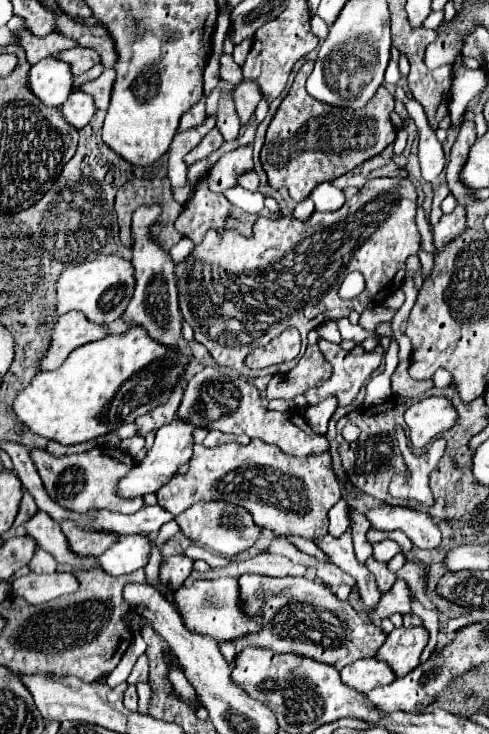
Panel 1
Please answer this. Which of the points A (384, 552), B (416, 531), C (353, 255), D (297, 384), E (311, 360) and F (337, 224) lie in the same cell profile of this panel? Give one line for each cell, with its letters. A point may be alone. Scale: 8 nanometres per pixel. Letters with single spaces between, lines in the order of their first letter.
A
B
C F
D E

